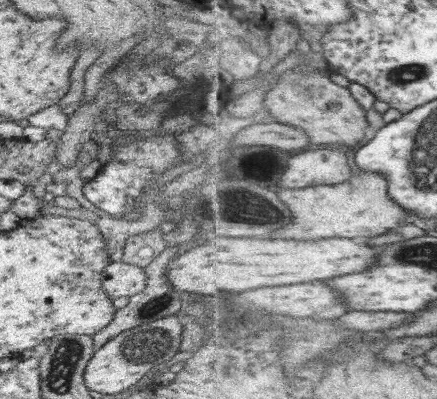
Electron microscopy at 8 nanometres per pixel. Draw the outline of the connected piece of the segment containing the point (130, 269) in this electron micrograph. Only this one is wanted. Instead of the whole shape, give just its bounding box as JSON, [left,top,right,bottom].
[101,263,147,299]

